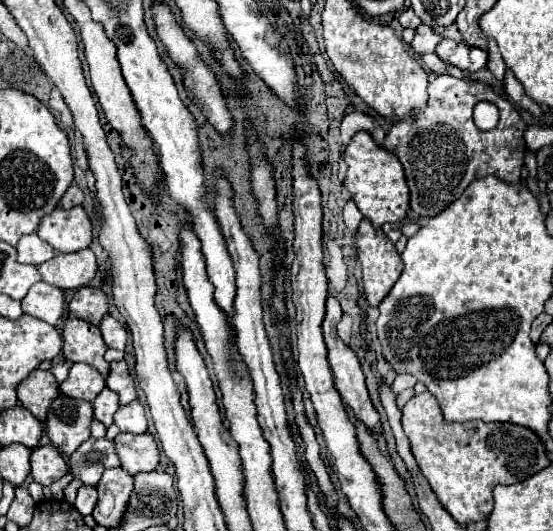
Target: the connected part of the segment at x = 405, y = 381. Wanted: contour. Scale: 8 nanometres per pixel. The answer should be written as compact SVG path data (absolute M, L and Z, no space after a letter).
M396 375L396 379L394 379L394 383L390 385L390 389L392 389L392 393L402 393L404 389L412 389L414 387L414 383L416 383L416 379L412 377L412 375Z

